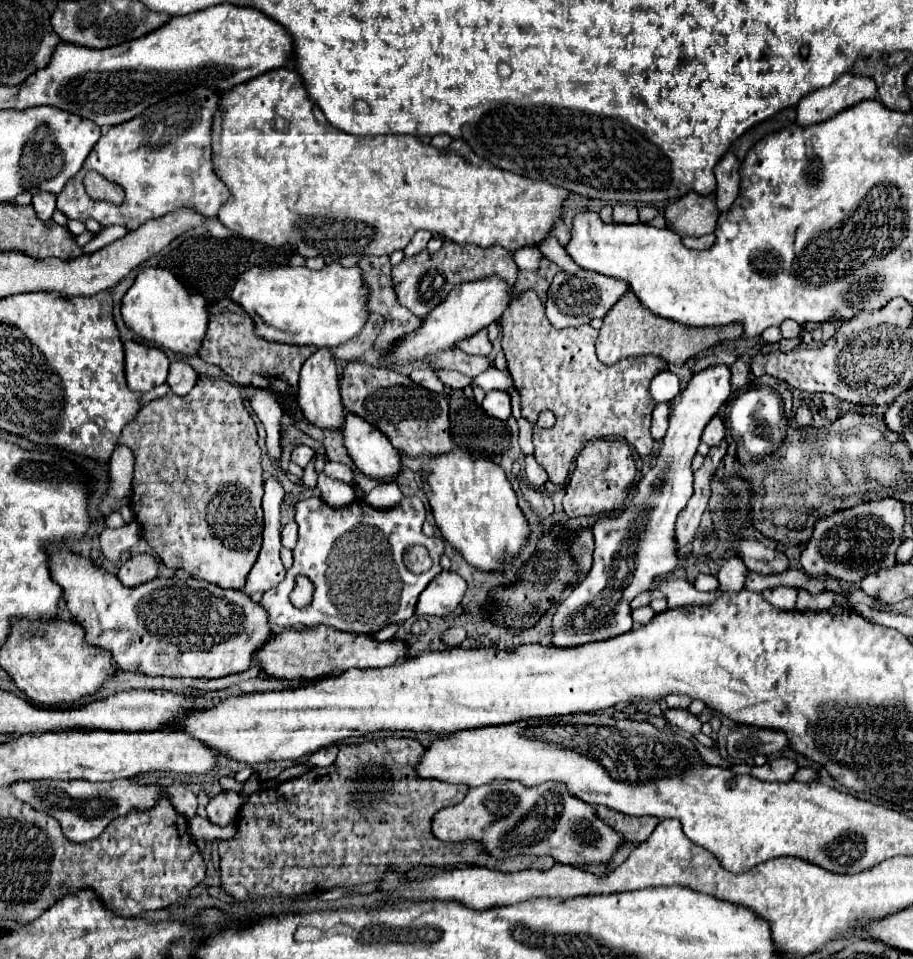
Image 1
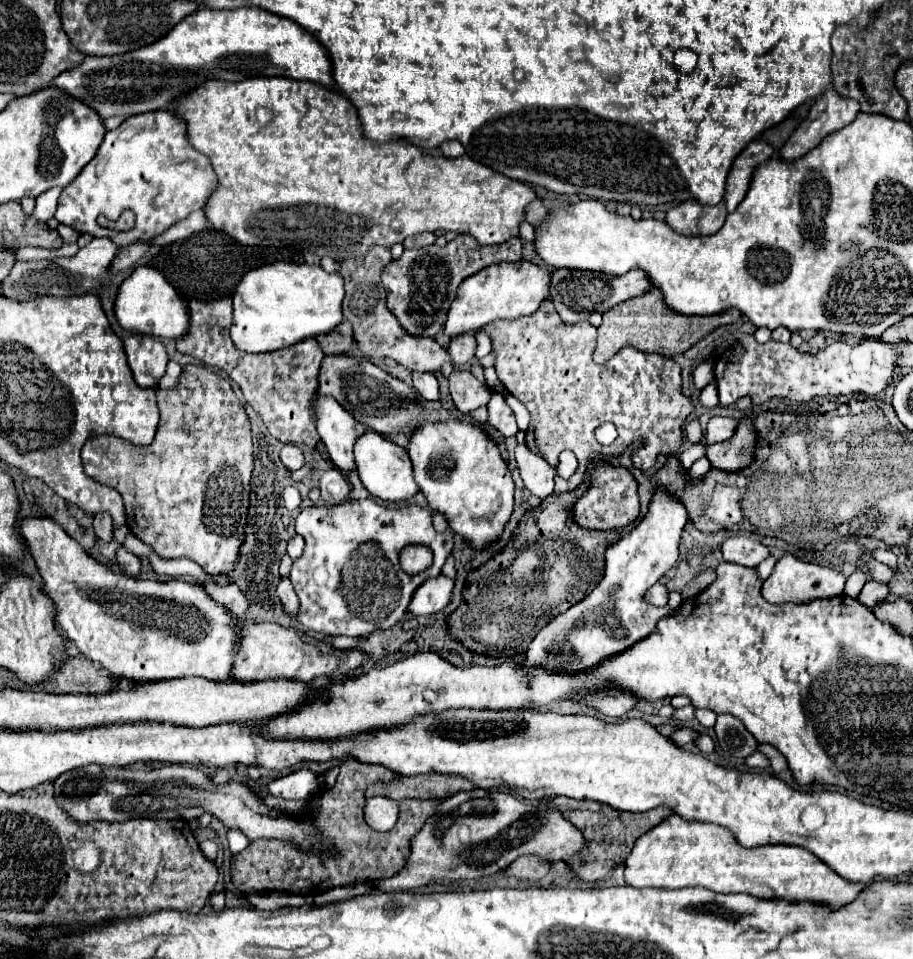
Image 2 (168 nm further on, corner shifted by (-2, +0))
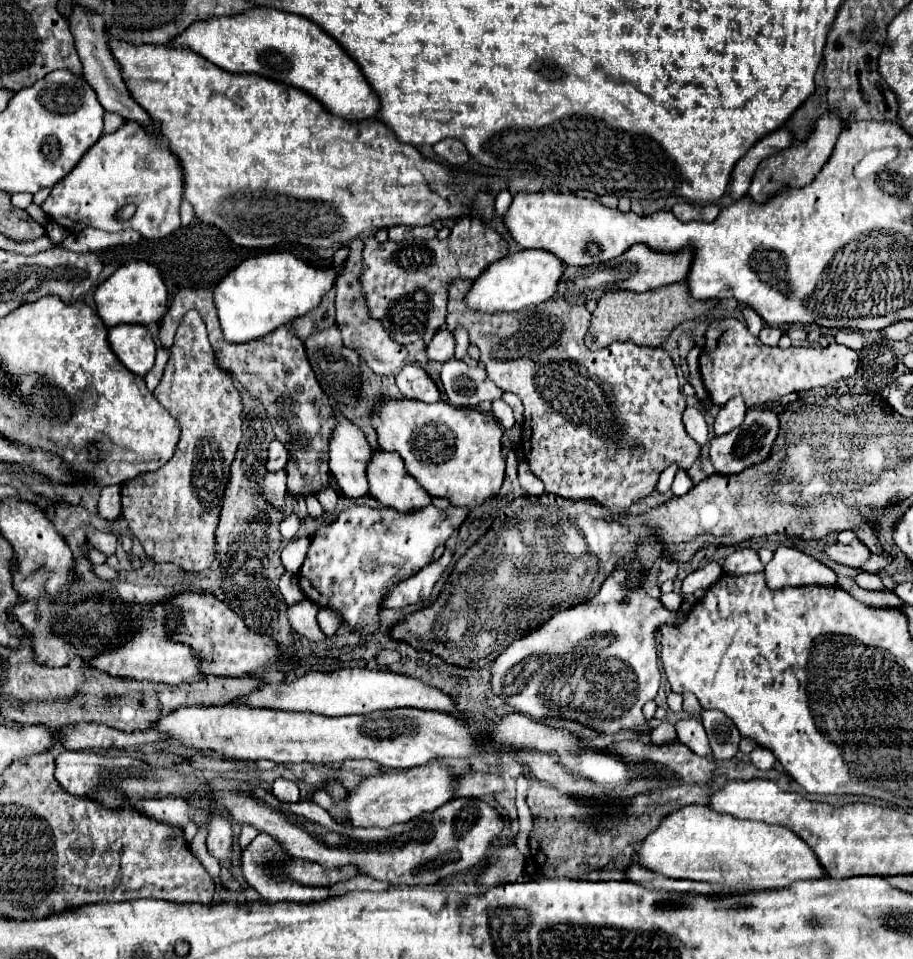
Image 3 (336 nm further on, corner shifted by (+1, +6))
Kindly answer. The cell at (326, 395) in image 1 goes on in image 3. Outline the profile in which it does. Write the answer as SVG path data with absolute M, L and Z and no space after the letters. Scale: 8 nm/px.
M335 410L337 426L331 436L331 460L329 468L337 480L343 496L361 498L369 494L367 486L367 462L371 460L371 448L363 432L345 420L339 410Z

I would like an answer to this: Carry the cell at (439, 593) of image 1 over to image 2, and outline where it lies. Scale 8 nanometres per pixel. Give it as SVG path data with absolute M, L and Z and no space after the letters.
M444 574L426 580L426 584L422 584L418 592L414 592L414 600L410 602L408 610L414 616L432 616L450 604L452 590L454 590L454 580L450 580Z

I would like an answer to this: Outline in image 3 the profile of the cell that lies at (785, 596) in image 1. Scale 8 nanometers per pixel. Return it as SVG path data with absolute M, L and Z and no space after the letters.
M779 546L773 554L773 560L765 566L767 586L781 590L787 586L833 586L837 584L837 574L815 558L787 546Z

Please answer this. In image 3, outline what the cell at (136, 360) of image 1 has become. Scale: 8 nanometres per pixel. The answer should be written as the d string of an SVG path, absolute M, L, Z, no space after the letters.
M119 324L109 328L109 346L121 364L137 376L145 376L155 362L155 342L151 332L141 324Z

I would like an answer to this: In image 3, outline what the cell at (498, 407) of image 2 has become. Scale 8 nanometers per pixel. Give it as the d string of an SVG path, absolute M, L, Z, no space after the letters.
M495 400L495 402L493 402L493 416L497 418L497 422L499 422L503 428L513 428L513 424L515 424L513 410L511 410L511 406L505 404L503 400Z

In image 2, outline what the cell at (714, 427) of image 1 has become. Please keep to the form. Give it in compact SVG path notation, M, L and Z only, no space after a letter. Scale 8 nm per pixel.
M712 416L710 422L708 422L708 426L706 426L706 444L714 444L714 442L728 440L734 434L736 424L738 424L736 418Z

